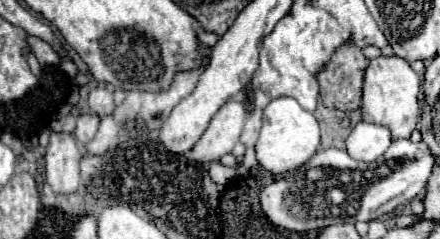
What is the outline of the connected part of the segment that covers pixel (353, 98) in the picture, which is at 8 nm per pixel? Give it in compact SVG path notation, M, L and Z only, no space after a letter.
M347 42L335 50L327 68L317 74L321 100L327 108L335 110L357 110L361 106L361 88L363 76L369 60L363 56L363 50L353 42Z

